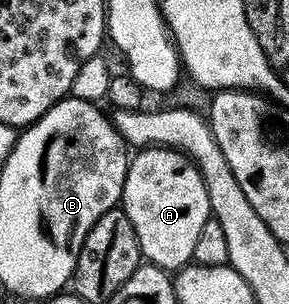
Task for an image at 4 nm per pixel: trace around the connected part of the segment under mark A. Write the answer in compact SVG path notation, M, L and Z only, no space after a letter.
M149 147L137 155L129 162L127 179L148 181L148 197L132 197L132 185L126 185L122 208L138 235L141 256L164 272L179 272L193 262L198 239L213 216L207 185L194 163L176 150Z

